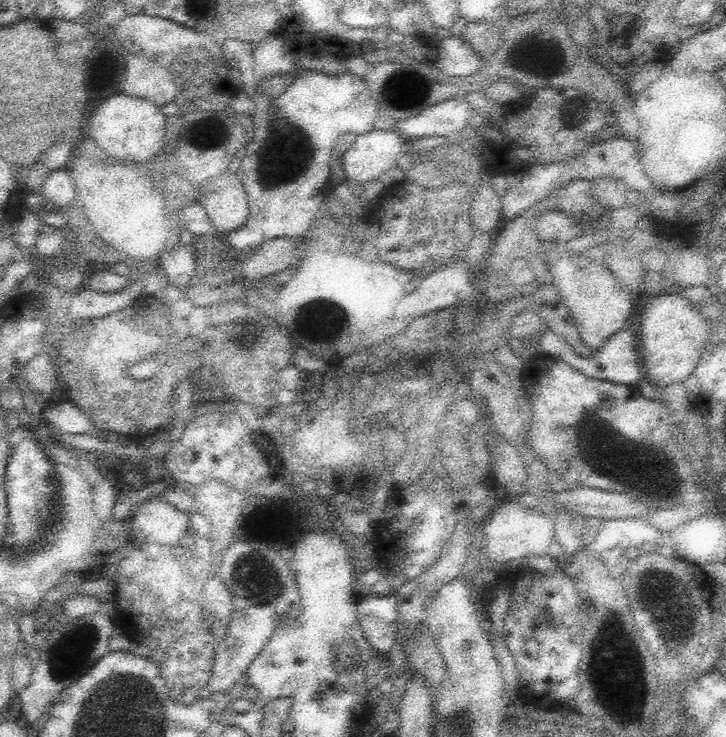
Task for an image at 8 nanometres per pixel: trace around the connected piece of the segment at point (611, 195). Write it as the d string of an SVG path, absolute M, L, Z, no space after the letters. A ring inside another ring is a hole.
M604 175L589 181L591 196L607 208L628 206L627 181L624 177Z

